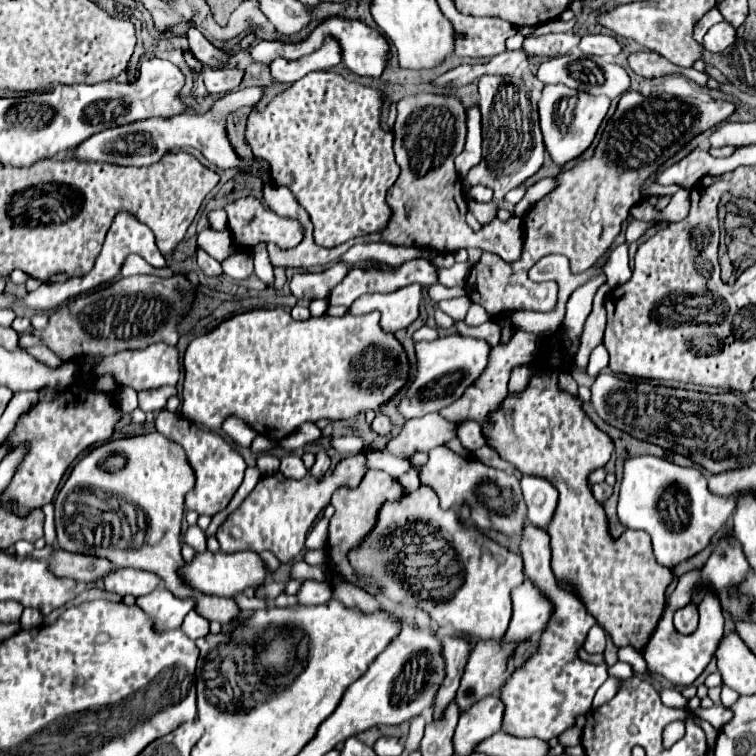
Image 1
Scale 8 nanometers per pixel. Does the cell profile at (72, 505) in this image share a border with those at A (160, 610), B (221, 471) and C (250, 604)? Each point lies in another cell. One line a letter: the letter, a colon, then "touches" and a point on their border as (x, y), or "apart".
A: touches (179, 596)
B: touches (186, 460)
C: touches (237, 604)

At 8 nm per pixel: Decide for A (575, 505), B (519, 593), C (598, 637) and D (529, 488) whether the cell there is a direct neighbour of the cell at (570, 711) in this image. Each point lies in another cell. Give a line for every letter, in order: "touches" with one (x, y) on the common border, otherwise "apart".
A: touches (551, 555)
B: touches (545, 597)
C: touches (587, 635)
D: touches (536, 526)

